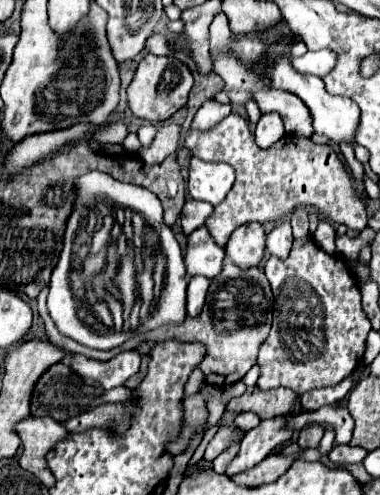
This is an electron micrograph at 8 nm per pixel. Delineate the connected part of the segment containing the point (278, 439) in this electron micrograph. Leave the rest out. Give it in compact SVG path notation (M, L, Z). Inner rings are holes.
M272 417L260 421L258 427L246 431L246 437L240 443L240 451L226 467L226 477L234 477L254 465L258 465L270 451L280 449L292 437L294 429L286 427L286 417Z

